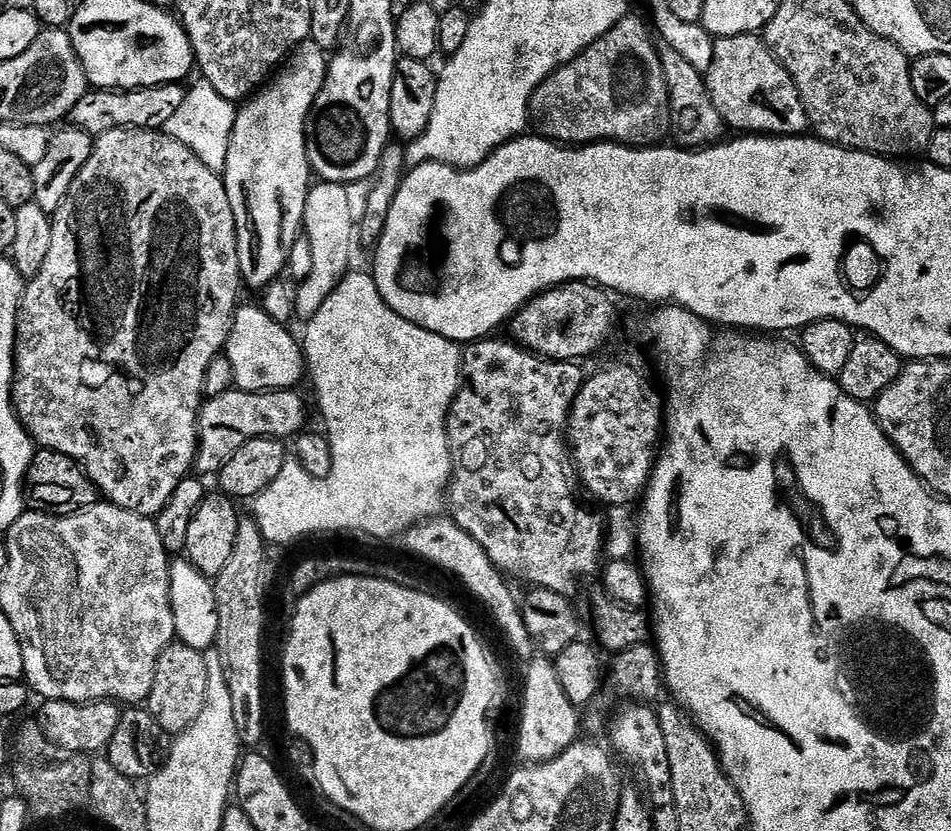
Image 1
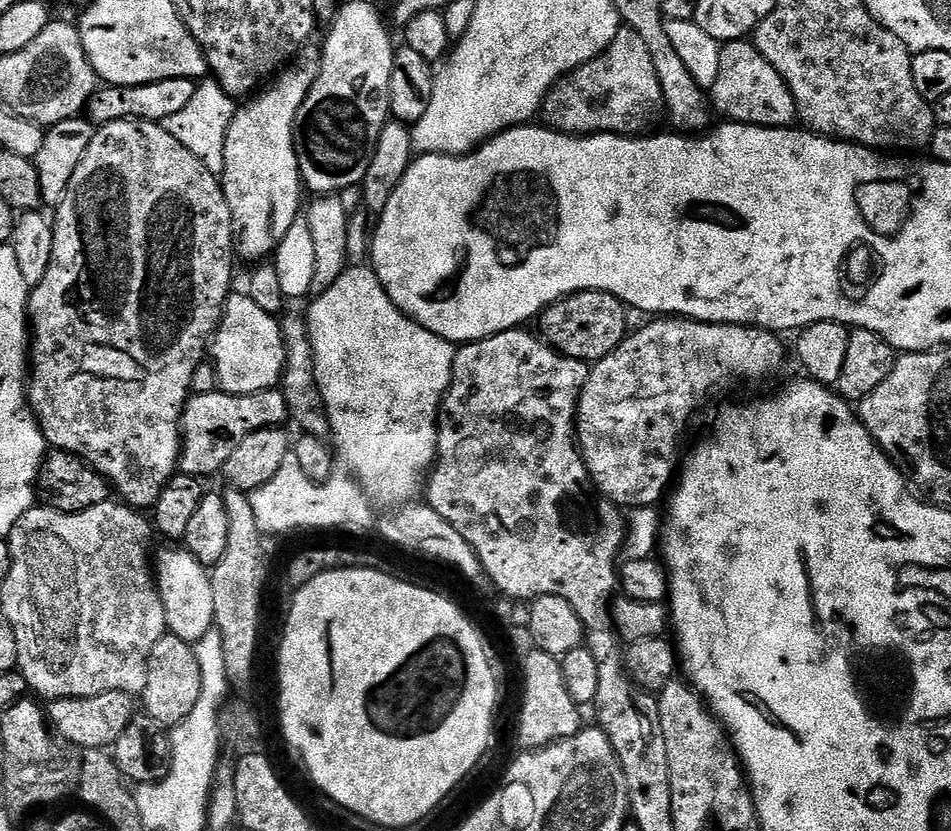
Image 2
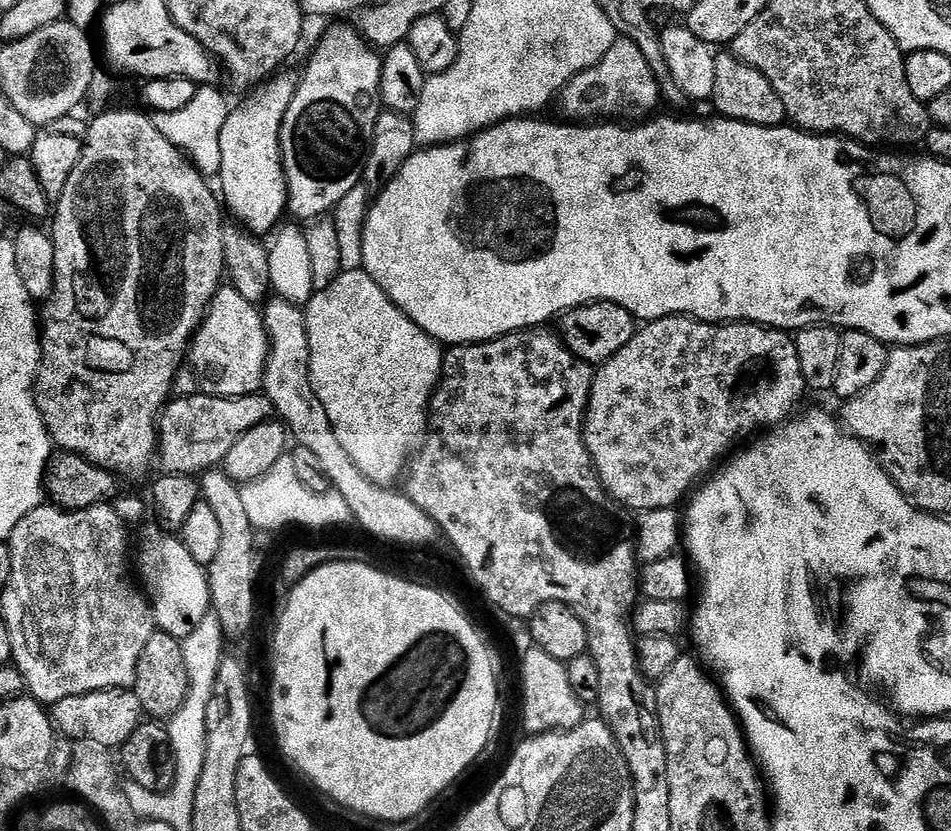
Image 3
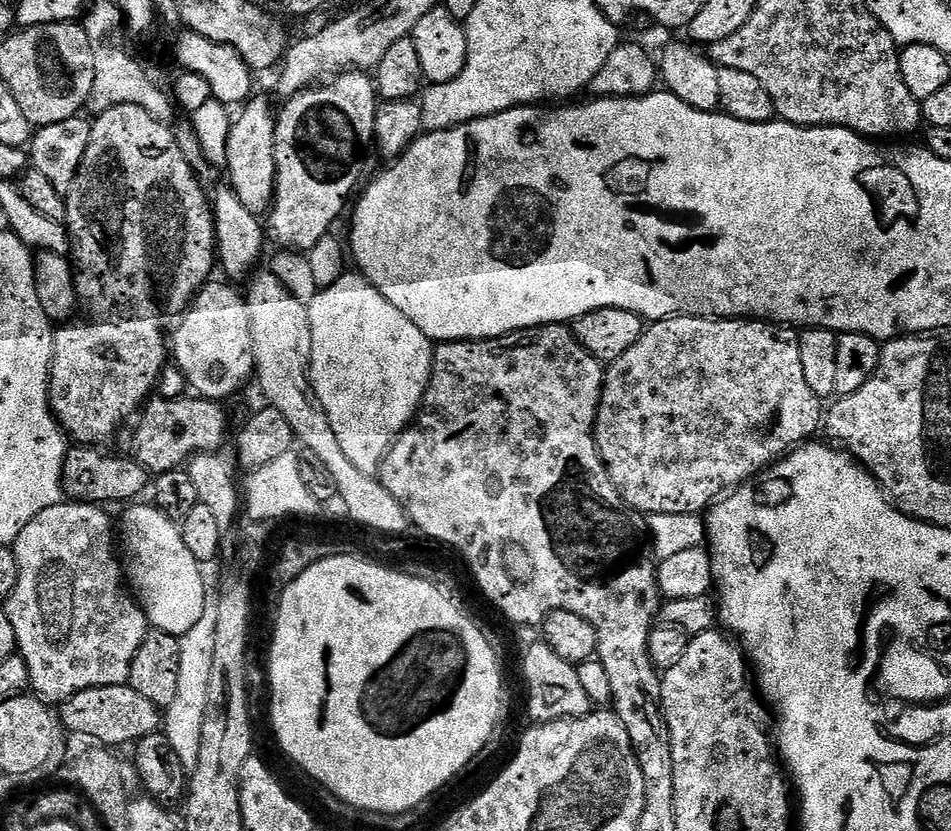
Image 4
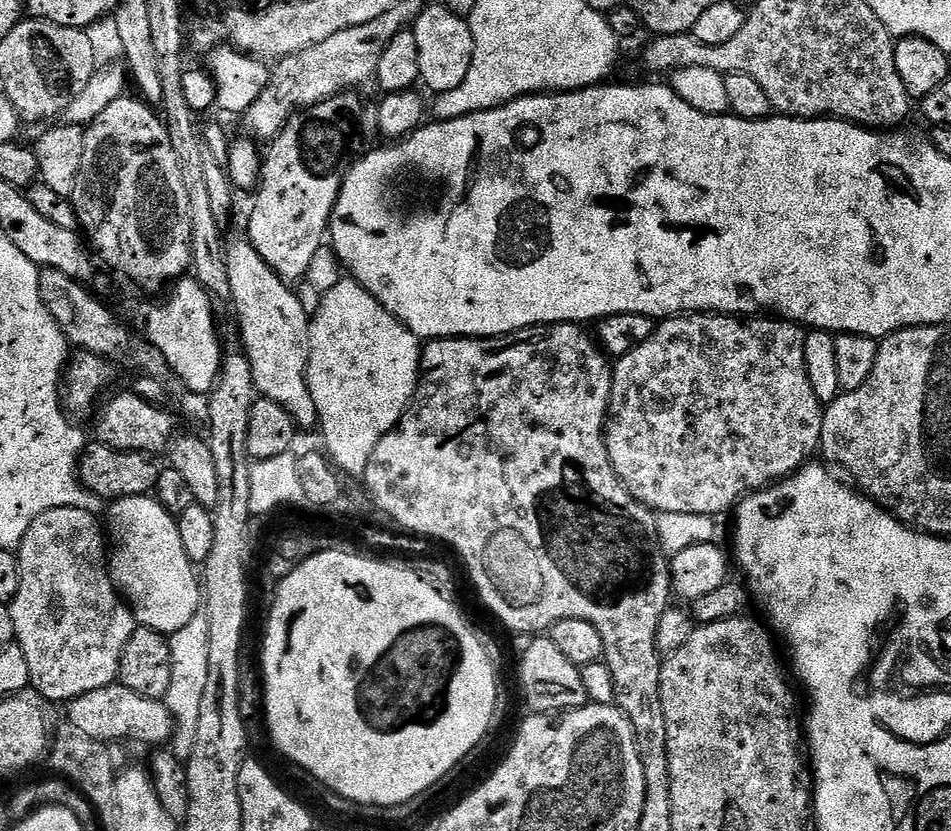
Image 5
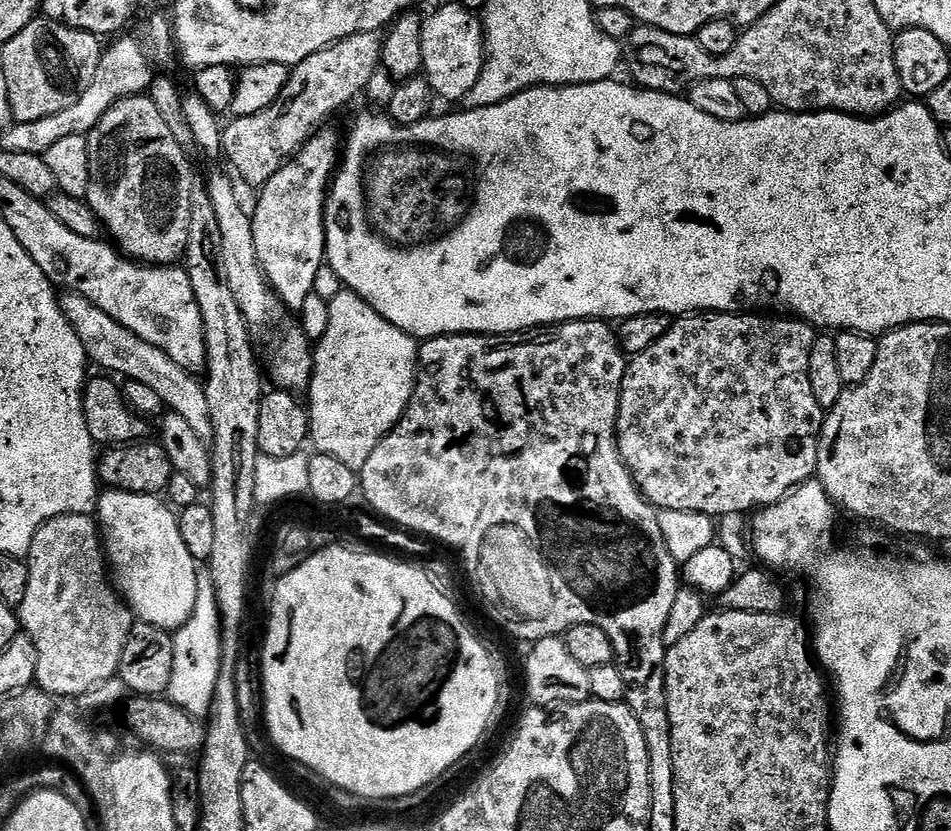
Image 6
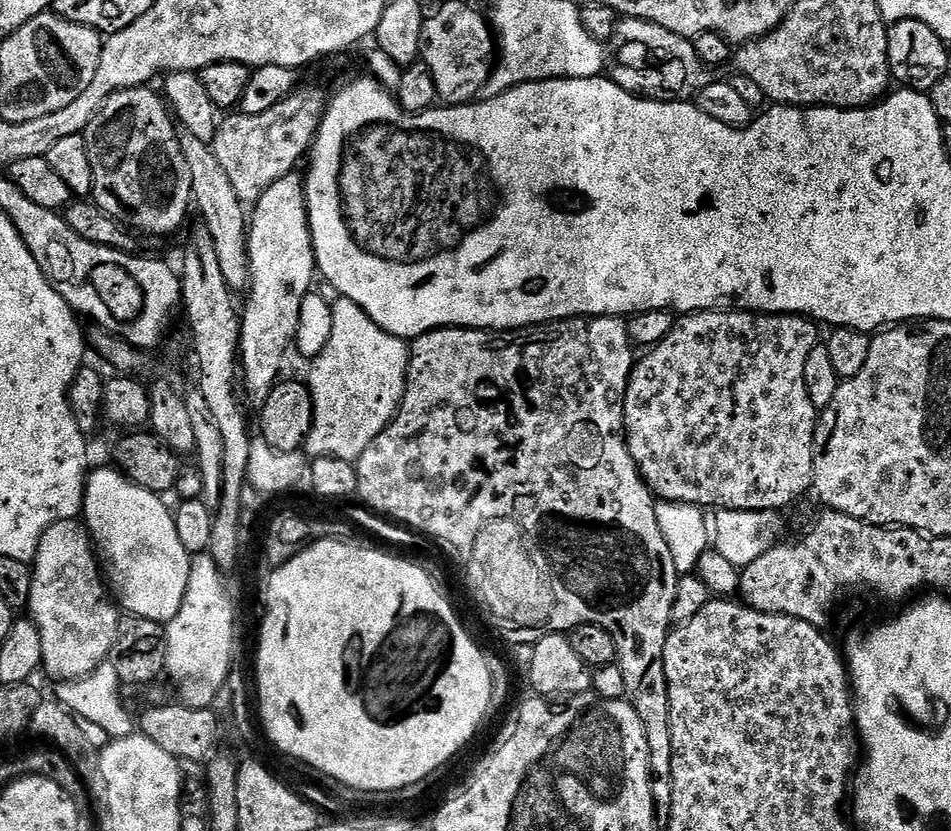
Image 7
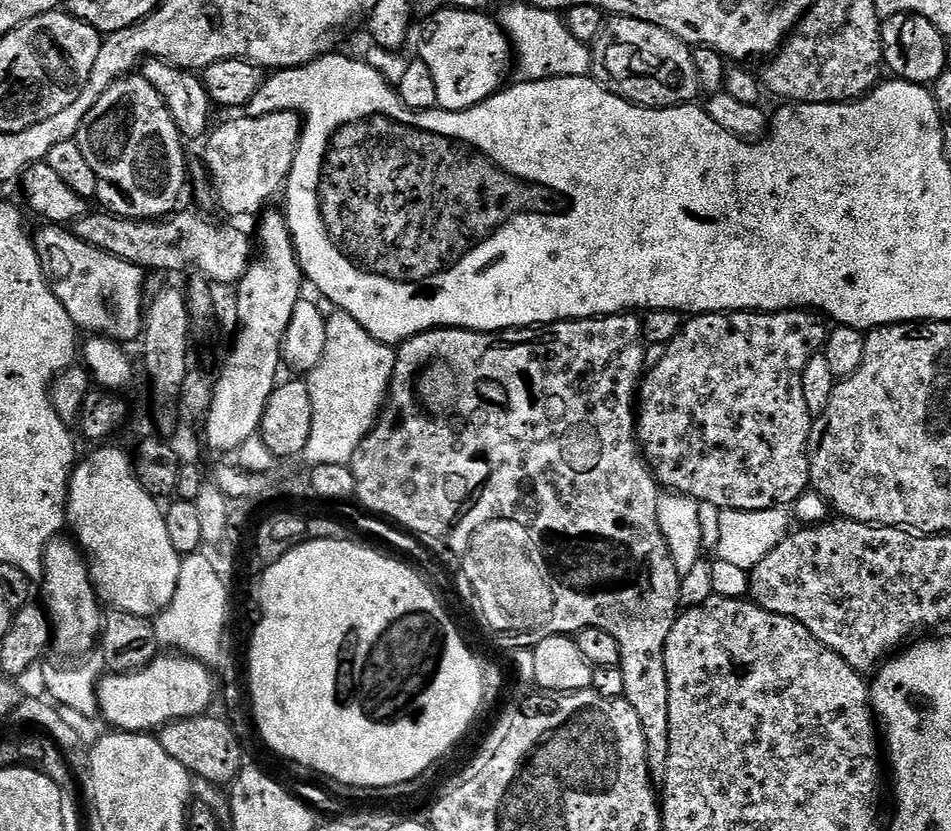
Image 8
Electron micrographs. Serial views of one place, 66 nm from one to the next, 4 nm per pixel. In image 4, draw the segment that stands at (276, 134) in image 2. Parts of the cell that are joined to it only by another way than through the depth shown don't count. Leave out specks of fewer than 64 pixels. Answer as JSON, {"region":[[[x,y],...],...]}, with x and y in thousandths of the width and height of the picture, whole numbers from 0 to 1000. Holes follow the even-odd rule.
{"region":[[[266,114],[251,131],[252,141],[243,146],[240,166],[239,220],[254,241],[254,247],[268,258],[285,252],[290,235],[290,146],[291,136],[278,116]]]}

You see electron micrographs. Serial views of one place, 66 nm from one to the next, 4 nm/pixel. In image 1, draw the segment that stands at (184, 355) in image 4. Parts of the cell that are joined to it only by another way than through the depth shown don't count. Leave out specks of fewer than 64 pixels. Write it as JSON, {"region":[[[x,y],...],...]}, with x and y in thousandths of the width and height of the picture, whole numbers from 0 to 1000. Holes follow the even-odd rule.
{"region":[[[272,367],[249,369],[243,400],[237,414],[236,427],[243,438],[245,461],[256,472],[304,471],[310,468],[322,450],[319,415],[303,400],[300,391],[286,385]]]}

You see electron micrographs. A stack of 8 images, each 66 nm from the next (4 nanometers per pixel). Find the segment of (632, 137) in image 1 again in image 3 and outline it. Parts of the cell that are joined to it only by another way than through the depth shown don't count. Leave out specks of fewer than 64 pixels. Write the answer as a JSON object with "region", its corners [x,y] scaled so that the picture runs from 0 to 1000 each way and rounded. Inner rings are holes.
{"region":[[[649,46],[646,51],[646,55],[641,55],[641,60],[637,60],[637,65],[631,71],[628,77],[620,79],[616,84],[612,84],[612,89],[608,89],[598,101],[589,110],[587,117],[587,126],[594,135],[596,143],[601,147],[635,147],[640,142],[681,142],[691,134],[690,129],[695,129],[696,117],[694,113],[694,100],[688,94],[688,84],[683,84],[683,75],[679,75],[678,67],[675,65],[675,60],[671,60],[671,55],[665,48],[658,48],[655,46]]]}

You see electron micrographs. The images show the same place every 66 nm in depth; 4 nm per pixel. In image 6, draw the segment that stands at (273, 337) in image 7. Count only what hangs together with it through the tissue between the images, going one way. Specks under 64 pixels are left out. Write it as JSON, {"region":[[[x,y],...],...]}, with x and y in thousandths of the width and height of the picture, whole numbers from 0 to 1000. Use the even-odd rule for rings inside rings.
{"region":[[[340,159],[325,164],[324,172],[295,199],[293,205],[278,220],[270,235],[273,237],[269,241],[269,252],[266,249],[263,255],[267,277],[267,301],[271,306],[273,324],[278,326],[283,344],[293,356],[294,365],[303,373],[315,372],[322,363],[322,359],[329,355],[330,335],[334,332],[334,325],[343,318],[341,242],[355,202],[355,184],[360,178],[360,168],[359,165],[356,168],[349,159]]]}

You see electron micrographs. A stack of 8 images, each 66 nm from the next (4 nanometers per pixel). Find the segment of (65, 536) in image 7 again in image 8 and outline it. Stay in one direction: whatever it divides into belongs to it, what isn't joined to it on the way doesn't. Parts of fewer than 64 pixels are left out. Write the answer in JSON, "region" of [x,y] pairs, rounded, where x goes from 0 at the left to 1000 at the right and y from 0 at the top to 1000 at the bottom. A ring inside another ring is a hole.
{"region":[[[62,645],[49,655],[46,664],[46,732],[56,755],[56,776],[69,786],[82,787],[100,781],[108,757],[106,726],[97,704],[89,670],[75,650]]]}

